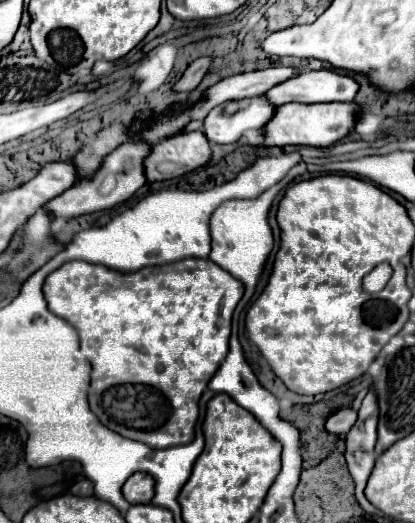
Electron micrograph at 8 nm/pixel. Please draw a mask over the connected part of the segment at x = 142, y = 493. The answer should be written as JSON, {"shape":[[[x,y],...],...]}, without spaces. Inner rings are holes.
{"shape":[[[146,472],[132,474],[122,486],[122,494],[130,504],[148,504],[154,498],[154,478]]]}

